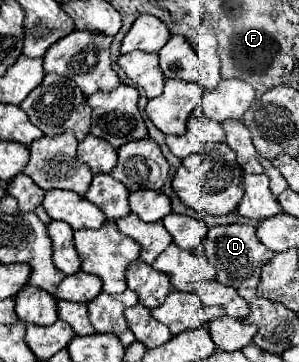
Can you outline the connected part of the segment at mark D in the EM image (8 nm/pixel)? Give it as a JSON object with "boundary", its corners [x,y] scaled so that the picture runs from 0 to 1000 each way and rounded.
{"boundary":[[[769,619],[769,624],[716,624],[696,635],[696,652],[676,663],[676,685],[702,729],[722,740],[722,773],[736,785],[803,796],[856,796],[870,773],[870,746],[890,724],[916,713],[916,696],[896,691],[856,652],[856,630],[843,619]]]}

